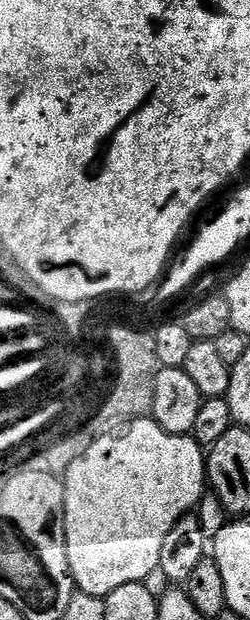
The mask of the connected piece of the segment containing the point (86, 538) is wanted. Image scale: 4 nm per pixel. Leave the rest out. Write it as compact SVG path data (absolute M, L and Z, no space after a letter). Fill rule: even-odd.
M150 416L136 418L122 432L106 434L89 444L85 453L69 464L61 481L71 575L78 590L102 599L121 584L146 583L147 577L159 570L161 547L169 528L198 507L209 486L204 447L194 437L165 432Z

